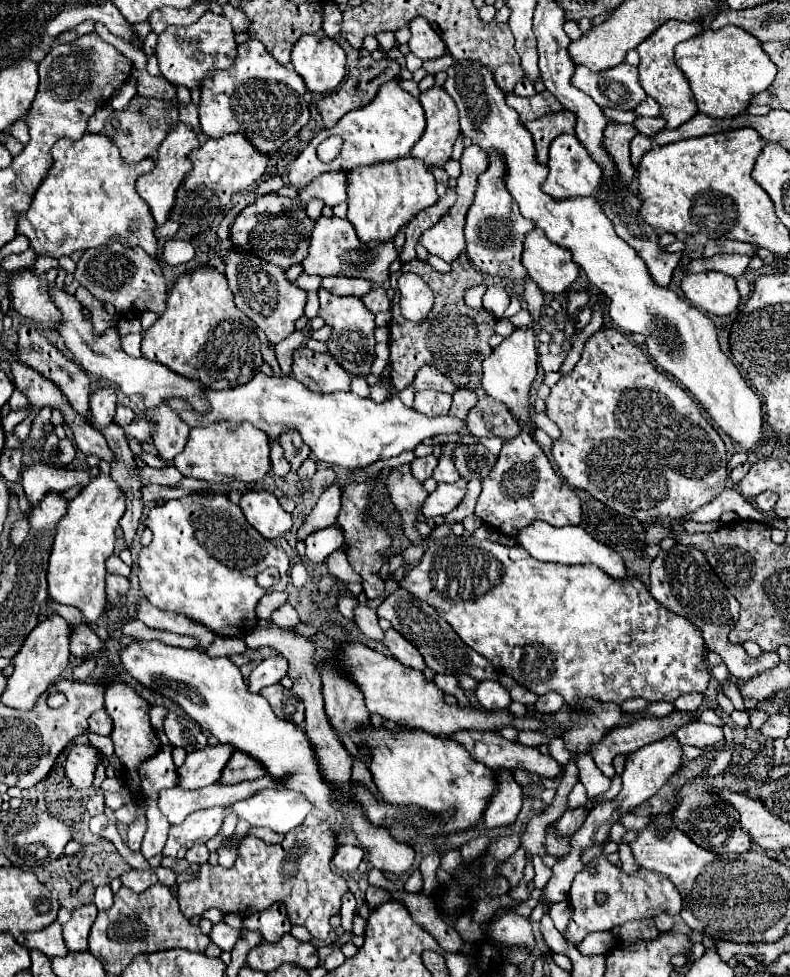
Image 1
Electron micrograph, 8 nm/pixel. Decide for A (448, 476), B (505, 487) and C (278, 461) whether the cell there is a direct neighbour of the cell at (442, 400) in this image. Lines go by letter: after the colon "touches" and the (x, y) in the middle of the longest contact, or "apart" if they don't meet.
A: apart
B: apart
C: apart

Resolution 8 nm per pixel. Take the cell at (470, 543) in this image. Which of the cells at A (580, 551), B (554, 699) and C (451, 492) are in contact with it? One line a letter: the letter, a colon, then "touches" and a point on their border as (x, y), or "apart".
A: touches (572, 565)
B: touches (554, 692)
C: apart

